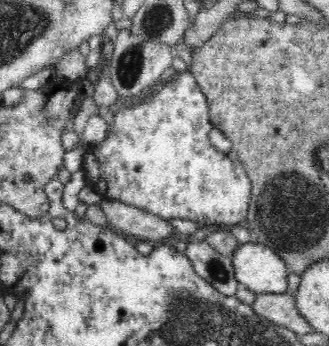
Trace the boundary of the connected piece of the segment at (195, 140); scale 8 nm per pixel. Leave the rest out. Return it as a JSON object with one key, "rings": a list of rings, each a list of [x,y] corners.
{"rings":[[[191,71],[176,74],[176,77],[161,84],[151,94],[148,94],[143,101],[135,105],[118,104],[111,109],[111,112],[113,112],[112,118],[114,120],[106,138],[98,146],[85,150],[86,158],[83,165],[83,170],[87,174],[87,181],[103,199],[117,200],[124,204],[130,204],[165,219],[193,220],[199,223],[207,223],[208,225],[244,225],[248,212],[249,176],[246,174],[244,167],[241,166],[241,163],[232,154],[218,151],[210,143],[208,134],[210,134],[213,124],[209,115],[208,99],[204,98],[204,91],[202,91],[202,87],[198,86],[198,81],[196,81]]]}

